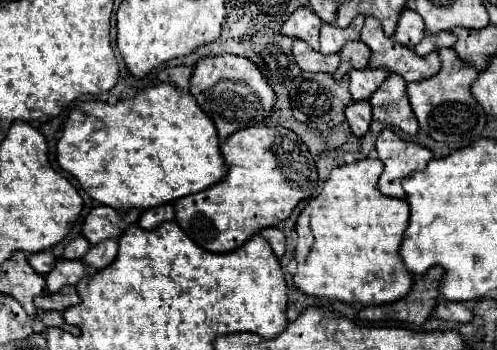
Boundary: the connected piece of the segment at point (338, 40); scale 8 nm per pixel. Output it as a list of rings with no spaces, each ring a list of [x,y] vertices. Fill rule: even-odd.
[[[356,16],[348,28],[340,28],[334,24],[322,24],[320,30],[320,52],[336,54],[350,40],[360,40],[360,30],[364,24],[364,16]]]

